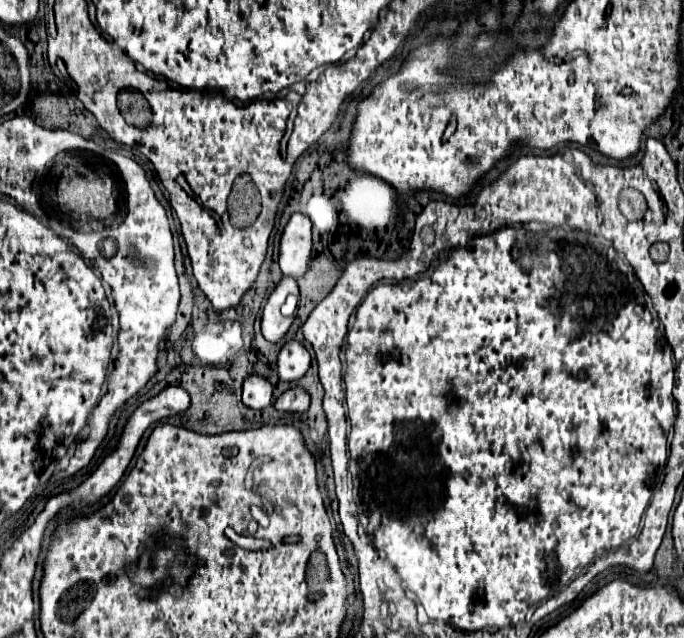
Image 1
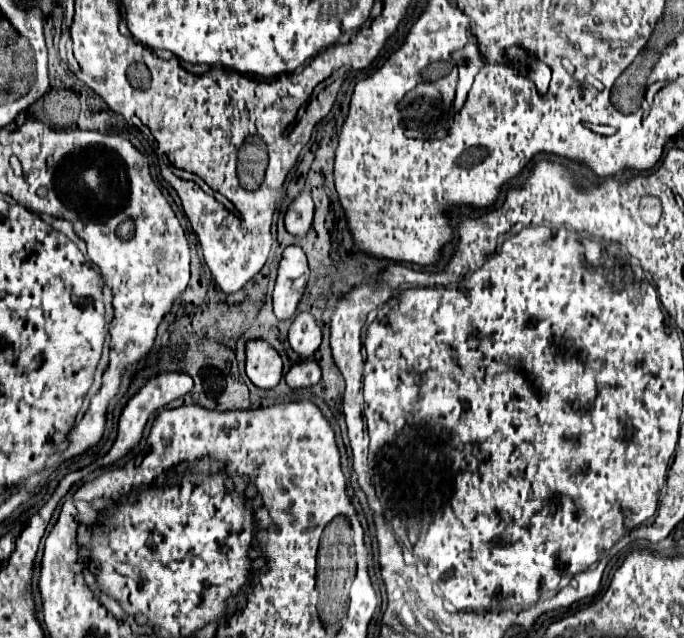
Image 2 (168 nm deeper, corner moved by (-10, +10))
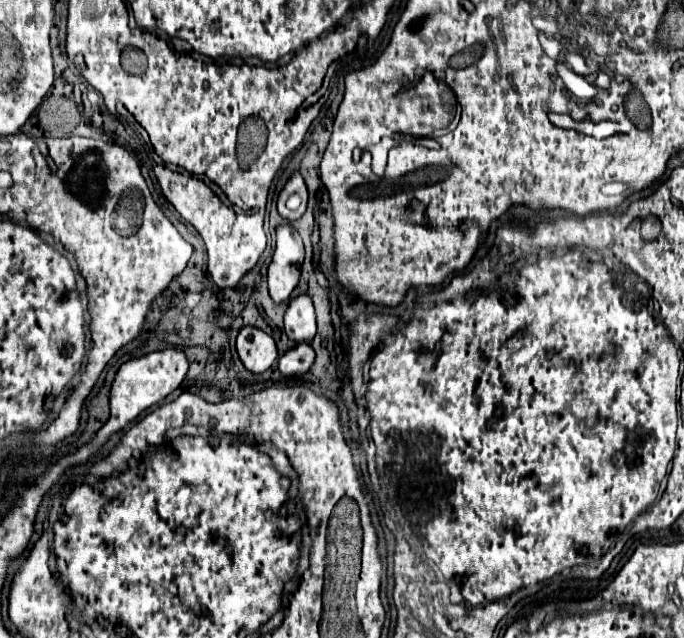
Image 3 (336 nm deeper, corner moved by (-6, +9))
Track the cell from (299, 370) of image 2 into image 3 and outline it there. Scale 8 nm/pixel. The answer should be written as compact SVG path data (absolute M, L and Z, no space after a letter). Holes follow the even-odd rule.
M298 343L278 359L282 375L302 375L312 367L312 363L314 363L314 349L308 343Z

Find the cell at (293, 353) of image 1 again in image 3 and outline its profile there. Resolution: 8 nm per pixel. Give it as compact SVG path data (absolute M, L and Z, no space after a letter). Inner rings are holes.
M298 295L290 299L288 309L284 313L284 331L286 335L296 341L312 341L316 335L316 315L314 305L308 295Z

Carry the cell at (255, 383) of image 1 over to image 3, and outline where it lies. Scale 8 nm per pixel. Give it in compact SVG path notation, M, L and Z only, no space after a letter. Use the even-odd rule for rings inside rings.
M246 325L240 329L236 349L244 367L252 373L264 373L276 361L278 351L274 339L258 327Z

